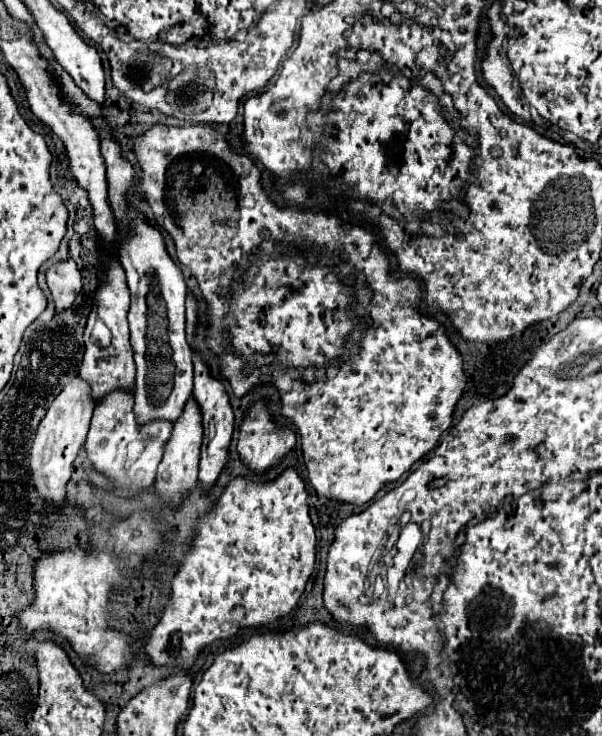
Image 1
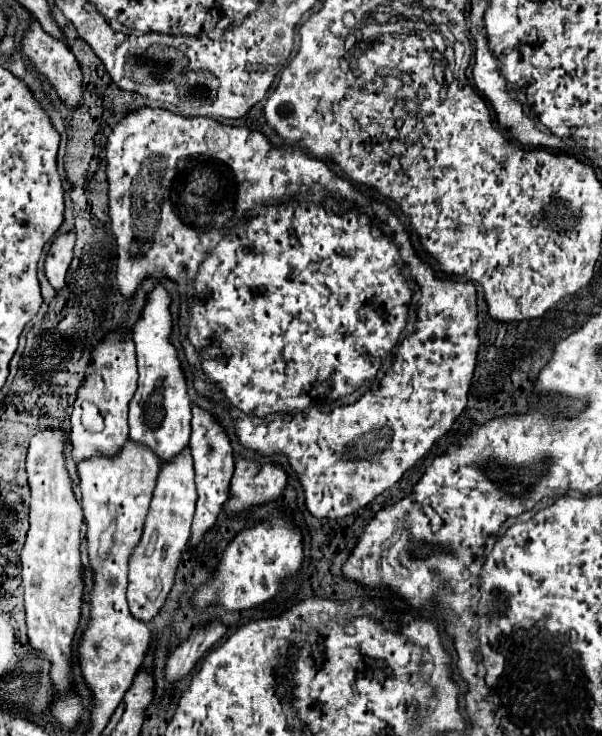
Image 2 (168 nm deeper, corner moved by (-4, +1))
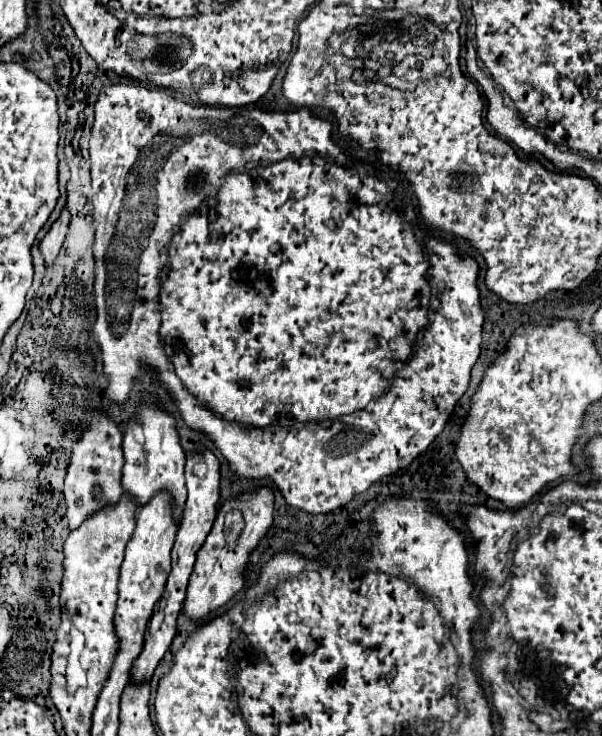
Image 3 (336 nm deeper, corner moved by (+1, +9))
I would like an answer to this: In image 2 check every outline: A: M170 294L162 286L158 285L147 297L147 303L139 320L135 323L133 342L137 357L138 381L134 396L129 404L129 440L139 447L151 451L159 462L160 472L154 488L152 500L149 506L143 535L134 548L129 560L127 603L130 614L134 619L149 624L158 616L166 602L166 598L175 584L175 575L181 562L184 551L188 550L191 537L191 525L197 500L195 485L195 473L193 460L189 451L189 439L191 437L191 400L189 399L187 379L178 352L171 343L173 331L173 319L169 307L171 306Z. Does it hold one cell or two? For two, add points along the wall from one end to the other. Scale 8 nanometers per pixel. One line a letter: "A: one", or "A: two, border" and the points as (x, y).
A: two, border (187, 449), (171, 462), (160, 467)

